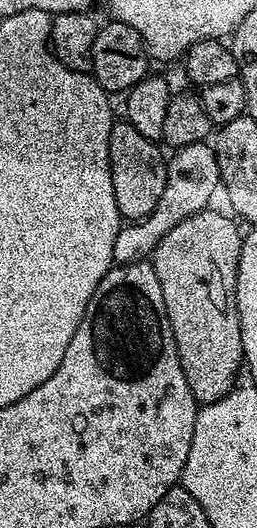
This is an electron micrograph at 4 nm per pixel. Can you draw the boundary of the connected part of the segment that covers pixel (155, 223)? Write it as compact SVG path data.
M209 142L184 145L183 147L177 148L169 156L166 165L166 188L164 189L164 197L160 201L160 205L156 205L156 209L152 209L152 213L146 219L127 222L116 233L116 245L112 245L112 257L114 258L115 264L136 263L153 256L155 249L160 245L163 237L172 229L176 229L176 225L180 225L180 221L188 221L188 217L207 210L213 204L210 202L213 201L214 194L217 191L219 194L220 169L218 168L217 150Z

